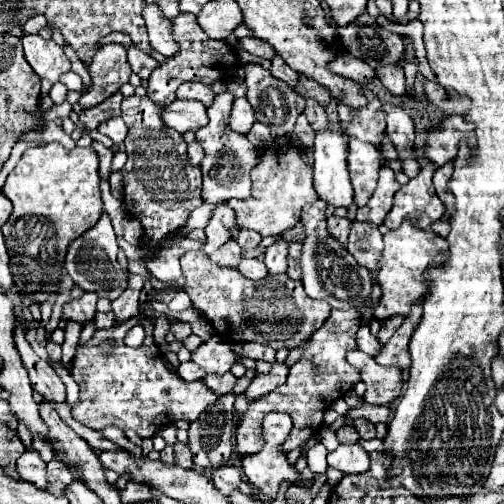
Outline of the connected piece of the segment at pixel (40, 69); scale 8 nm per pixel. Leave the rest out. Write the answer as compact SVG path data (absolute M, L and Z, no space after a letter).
M25 34L21 38L25 60L39 78L57 82L61 74L71 70L71 62L63 54L63 48L55 40L43 40L37 34Z

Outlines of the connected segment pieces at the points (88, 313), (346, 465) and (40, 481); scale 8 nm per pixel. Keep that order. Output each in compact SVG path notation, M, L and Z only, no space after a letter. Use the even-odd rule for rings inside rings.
M85 292L81 298L73 298L63 306L63 318L73 320L73 322L89 322L95 318L95 304L99 296L95 292Z
M341 444L327 454L327 464L343 474L359 474L369 470L369 454L359 444Z
M25 450L23 456L17 460L17 472L21 480L35 484L37 488L47 488L47 470L45 462L41 460L37 450Z

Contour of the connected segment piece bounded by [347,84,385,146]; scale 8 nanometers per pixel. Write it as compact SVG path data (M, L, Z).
M361 84L361 90L369 102L363 108L351 110L351 122L347 126L347 134L381 146L381 134L385 132L385 116L381 112L381 102L367 88L367 84Z

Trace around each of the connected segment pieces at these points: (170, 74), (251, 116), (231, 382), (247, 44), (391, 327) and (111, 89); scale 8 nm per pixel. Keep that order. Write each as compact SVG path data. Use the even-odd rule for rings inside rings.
M179 14L171 22L171 34L175 36L175 42L179 44L179 52L173 58L167 58L159 68L153 70L149 84L147 84L147 96L159 104L171 104L175 100L177 88L187 82L195 80L201 84L211 84L215 80L231 80L237 74L239 60L235 50L221 42L221 40L211 40L195 22L193 14Z
M237 98L233 102L233 110L229 116L229 128L235 132L241 132L241 134L247 134L249 128L253 126L253 122L255 122L255 112L253 112L251 104L247 102L247 98Z
M225 372L223 376L217 376L217 374L207 374L205 378L203 378L203 382L207 384L207 388L211 388L217 396L225 396L225 394L229 394L231 390L233 390L233 386L235 386L235 376L231 374L231 372Z
M241 38L239 40L239 44L241 44L241 48L243 50L247 50L249 54L255 54L255 56L259 56L259 58L267 58L267 60L271 60L273 56L275 56L275 50L271 48L271 46L267 46L263 40L259 40L259 38Z
M391 316L391 318L383 320L383 322L381 322L381 330L379 330L379 334L377 334L379 342L385 344L385 342L395 334L395 330L397 330L401 324L403 324L403 316Z
M107 44L97 50L93 62L87 66L93 86L81 98L81 108L91 108L115 94L131 76L127 62L127 48L123 44Z

